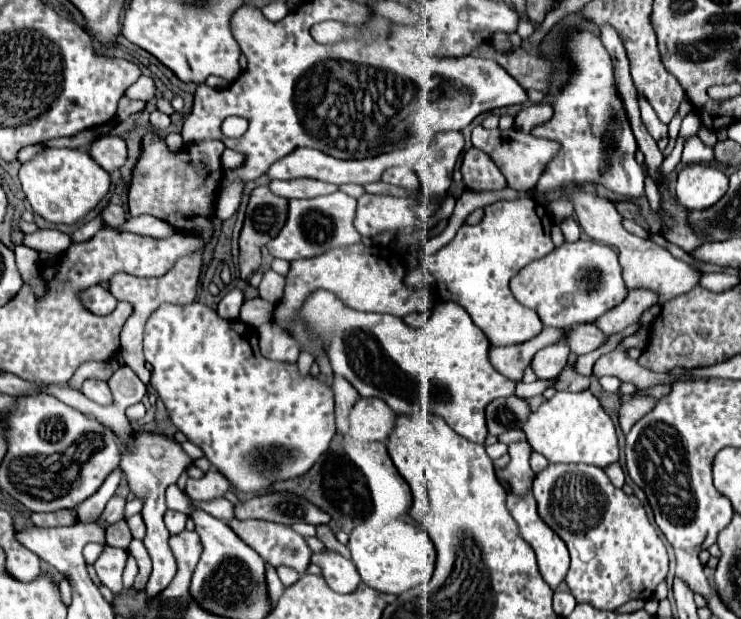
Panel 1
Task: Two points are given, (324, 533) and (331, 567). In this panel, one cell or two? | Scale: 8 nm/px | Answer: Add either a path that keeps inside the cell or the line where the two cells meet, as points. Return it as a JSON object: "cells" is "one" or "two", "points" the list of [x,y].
{"cells":"two","points":[[325,548],[331,549],[332,551],[338,551],[338,553],[341,553],[344,557],[351,558]]}

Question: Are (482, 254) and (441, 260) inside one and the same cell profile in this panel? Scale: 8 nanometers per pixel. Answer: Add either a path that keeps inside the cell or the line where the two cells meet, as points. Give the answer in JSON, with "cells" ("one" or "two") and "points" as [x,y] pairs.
{"cells":"one","points":[[462,251]]}

